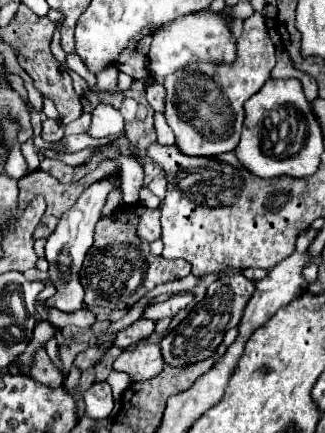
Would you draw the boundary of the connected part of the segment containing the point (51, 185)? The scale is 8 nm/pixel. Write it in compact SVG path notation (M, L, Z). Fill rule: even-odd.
M104 161L104 163L100 163L98 169L94 169L94 171L88 173L88 175L84 175L78 183L68 183L68 185L64 185L64 183L60 183L58 179L54 179L52 175L48 175L48 173L44 173L44 171L32 171L32 173L28 173L28 175L24 175L22 179L18 179L18 187L20 187L20 207L28 205L36 195L42 195L42 197L46 199L46 203L48 203L46 213L44 213L44 217L42 217L42 221L40 221L40 227L34 231L34 239L48 237L50 231L54 231L54 227L58 225L58 219L62 217L62 211L74 207L74 203L78 201L78 195L80 195L86 187L90 187L94 181L104 179L106 175L112 175L112 173L118 173L118 171L120 171L118 161Z

